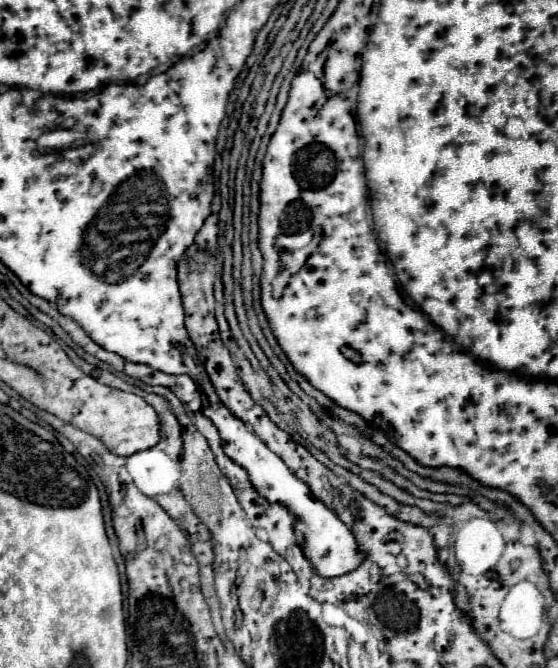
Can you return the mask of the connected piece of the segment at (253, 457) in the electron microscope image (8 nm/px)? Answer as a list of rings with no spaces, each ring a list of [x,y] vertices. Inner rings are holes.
[[[207,391],[203,415],[209,417],[217,425],[217,429],[223,437],[225,453],[237,465],[247,469],[255,489],[259,489],[259,493],[263,493],[263,497],[267,497],[267,501],[279,501],[281,505],[287,505],[287,509],[291,509],[291,513],[295,513],[295,517],[299,517],[303,523],[307,523],[309,533],[307,533],[307,539],[305,539],[305,553],[307,553],[307,557],[311,557],[311,563],[315,565],[315,571],[321,577],[339,577],[339,575],[345,575],[345,573],[349,573],[349,571],[353,571],[361,565],[361,561],[365,559],[365,553],[361,551],[361,547],[355,541],[355,535],[349,531],[349,527],[335,515],[335,511],[331,511],[327,505],[317,501],[311,495],[309,487],[289,471],[289,467],[281,461],[281,457],[275,455],[255,435],[255,431],[249,425],[245,425],[241,419],[237,419],[221,403],[221,399],[215,393]]]

